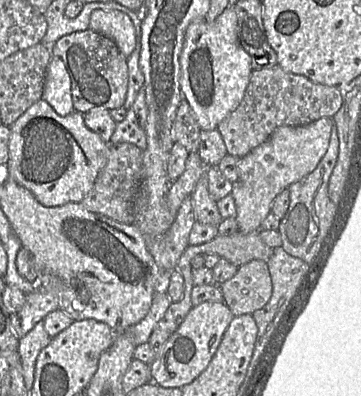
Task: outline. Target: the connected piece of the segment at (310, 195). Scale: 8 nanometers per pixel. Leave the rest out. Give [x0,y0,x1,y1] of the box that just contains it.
[278,122,339,265]

